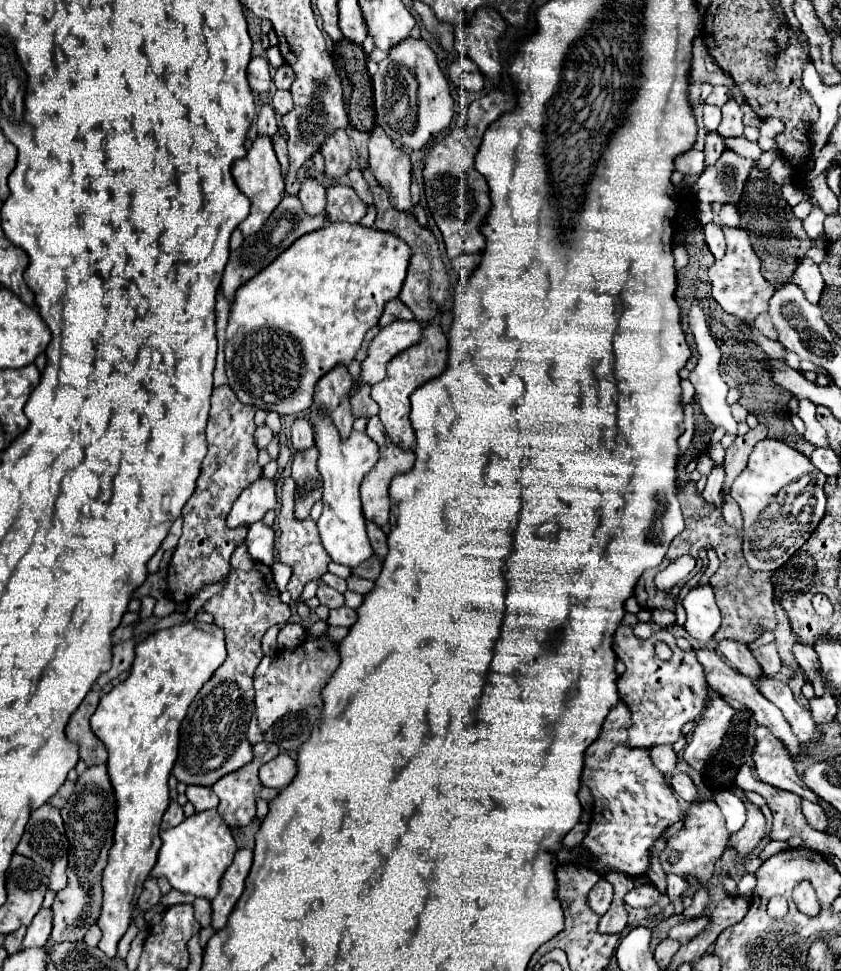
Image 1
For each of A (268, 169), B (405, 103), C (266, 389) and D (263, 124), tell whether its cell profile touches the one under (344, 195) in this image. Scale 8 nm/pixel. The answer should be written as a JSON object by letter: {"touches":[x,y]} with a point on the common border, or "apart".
{"A":"apart","B":"apart","C":{"touches":[342,221]},"D":"apart"}

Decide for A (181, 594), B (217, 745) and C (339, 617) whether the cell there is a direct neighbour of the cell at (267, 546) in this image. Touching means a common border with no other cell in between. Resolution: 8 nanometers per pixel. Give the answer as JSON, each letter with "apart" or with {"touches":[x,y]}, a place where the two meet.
{"A":{"touches":[246,533]},"B":{"touches":[251,556]},"C":"apart"}

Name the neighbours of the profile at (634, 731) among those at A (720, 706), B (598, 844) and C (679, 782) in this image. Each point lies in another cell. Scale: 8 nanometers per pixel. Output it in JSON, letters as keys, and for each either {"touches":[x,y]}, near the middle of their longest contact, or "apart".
{"A":{"touches":[704,707]},"B":{"touches":[638,746]},"C":"apart"}

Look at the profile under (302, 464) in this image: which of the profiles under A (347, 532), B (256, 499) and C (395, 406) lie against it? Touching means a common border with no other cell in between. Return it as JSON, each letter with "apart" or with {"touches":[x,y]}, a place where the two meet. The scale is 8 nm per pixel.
{"A":{"touches":[319,471]},"B":"apart","C":"apart"}

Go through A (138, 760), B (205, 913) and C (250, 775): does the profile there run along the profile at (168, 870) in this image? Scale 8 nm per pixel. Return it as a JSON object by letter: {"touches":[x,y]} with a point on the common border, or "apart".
{"A":{"touches":[157,852]},"B":{"touches":[203,897]},"C":{"touches":[223,819]}}

